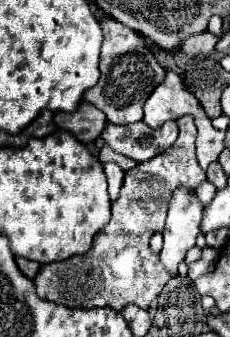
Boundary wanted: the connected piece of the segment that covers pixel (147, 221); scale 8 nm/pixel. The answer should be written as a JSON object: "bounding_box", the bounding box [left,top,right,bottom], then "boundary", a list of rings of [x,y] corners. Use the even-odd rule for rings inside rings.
{"bounding_box":[35,116,207,310],"boundary":[[[181,116],[177,124],[179,138],[167,152],[137,164],[125,174],[119,200],[111,206],[111,222],[95,236],[89,252],[41,266],[41,272],[35,276],[35,288],[41,298],[69,308],[109,306],[113,310],[121,310],[127,304],[137,304],[147,310],[159,296],[171,274],[161,264],[159,254],[151,252],[149,238],[165,226],[167,204],[173,196],[173,188],[181,182],[187,184],[187,188],[197,188],[207,178],[195,158],[197,128],[193,118]]]}

